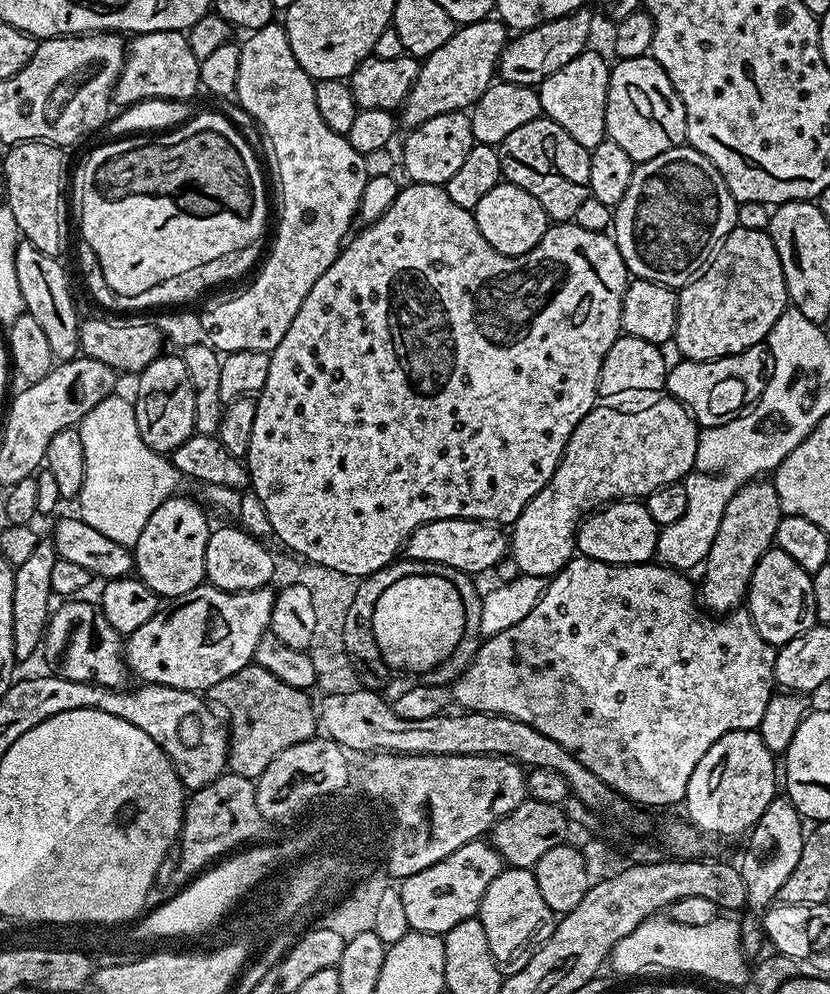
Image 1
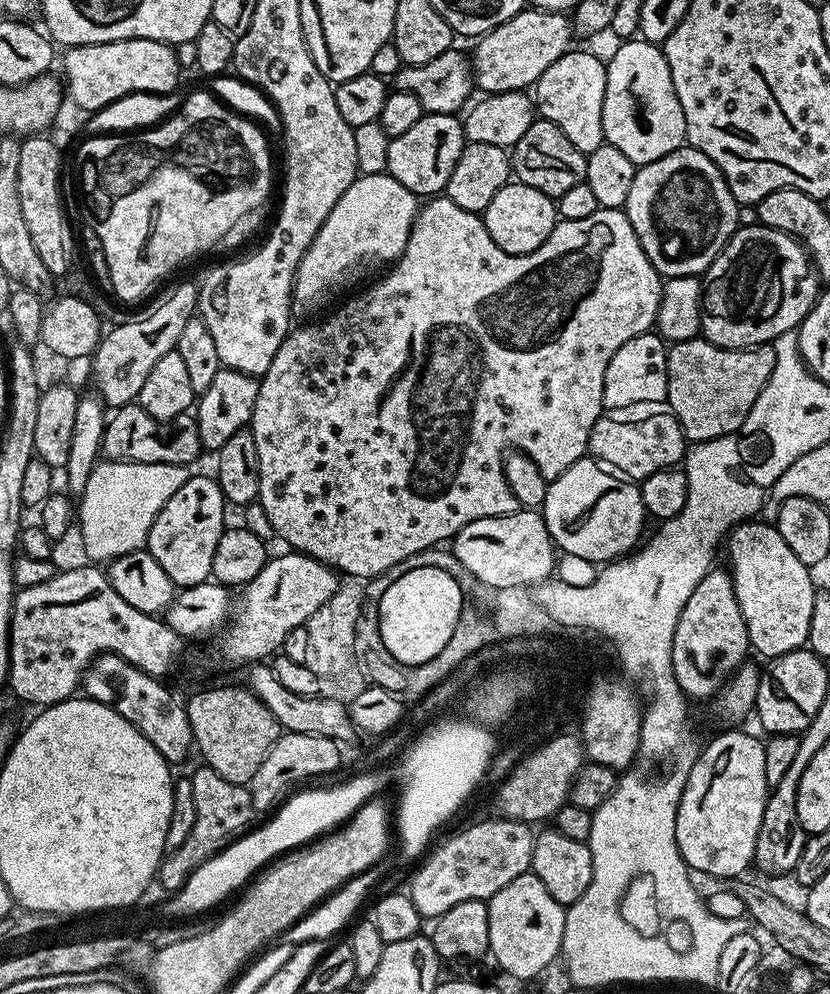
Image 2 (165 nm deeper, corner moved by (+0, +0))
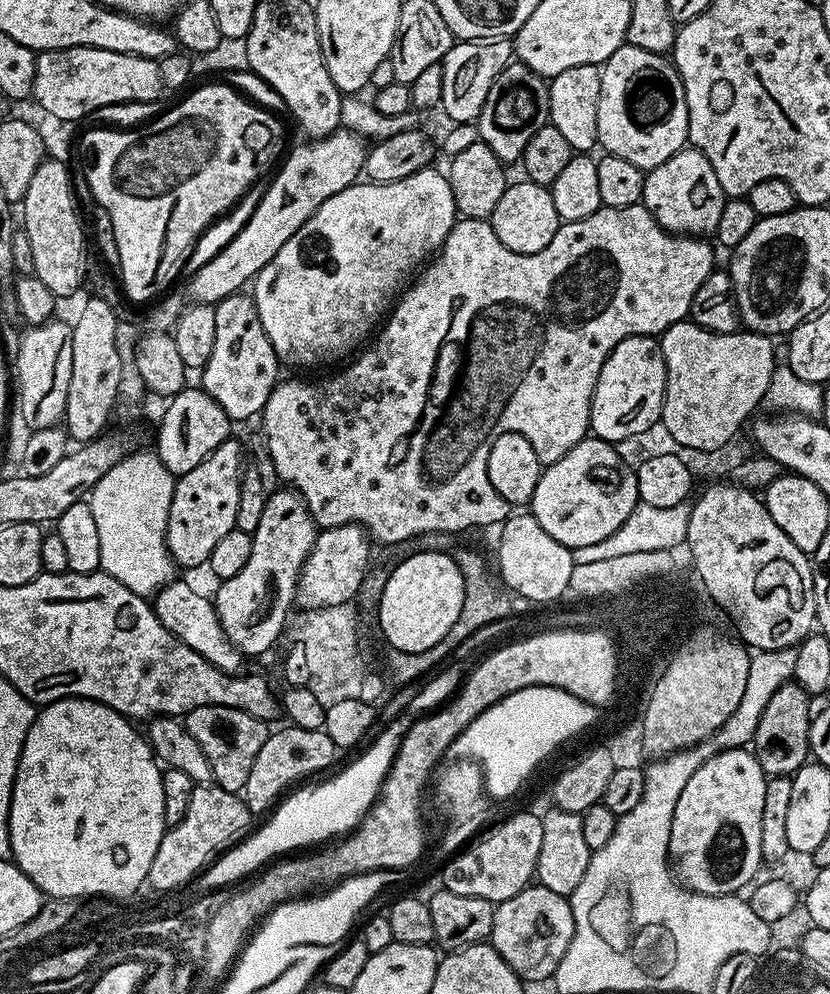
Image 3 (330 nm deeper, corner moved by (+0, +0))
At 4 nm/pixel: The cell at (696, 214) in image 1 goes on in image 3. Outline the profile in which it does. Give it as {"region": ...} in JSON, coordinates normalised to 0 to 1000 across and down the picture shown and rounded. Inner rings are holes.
{"region":[[[833,147],[802,159],[798,167],[784,170],[776,178],[776,200],[778,210],[804,233],[820,237],[852,238],[861,234],[866,220],[870,218],[875,198],[860,167]],[[853,233],[853,234],[852,234]]]}

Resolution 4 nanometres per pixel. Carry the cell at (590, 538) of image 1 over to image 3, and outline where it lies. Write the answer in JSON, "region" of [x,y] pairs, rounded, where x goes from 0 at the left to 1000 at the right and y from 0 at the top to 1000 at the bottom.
{"region":[[[705,441],[698,443],[689,452],[672,465],[659,468],[651,476],[648,493],[643,493],[643,501],[639,508],[640,518],[645,519],[653,533],[663,537],[673,547],[690,552],[696,549],[712,549],[714,545],[725,545],[734,537],[740,537],[754,521],[759,521],[759,513],[770,504],[769,485],[763,468],[752,467],[752,463],[741,455],[739,448],[731,443]]]}

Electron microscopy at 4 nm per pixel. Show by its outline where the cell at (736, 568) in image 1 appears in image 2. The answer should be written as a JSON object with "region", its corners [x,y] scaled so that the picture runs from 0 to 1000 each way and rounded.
{"region":[[[859,570],[857,575],[836,591],[836,598],[827,602],[827,610],[822,610],[820,621],[817,622],[816,632],[812,634],[812,650],[810,651],[810,677],[817,686],[819,695],[825,701],[848,704],[852,700],[861,701],[867,693],[877,686],[878,680],[898,667],[896,660],[904,656],[899,626],[894,622],[894,614],[889,610],[889,602],[884,594],[881,574]]]}

